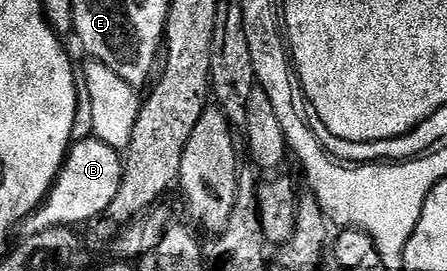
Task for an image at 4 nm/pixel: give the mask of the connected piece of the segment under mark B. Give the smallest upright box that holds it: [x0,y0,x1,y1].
[19,136,123,238]

